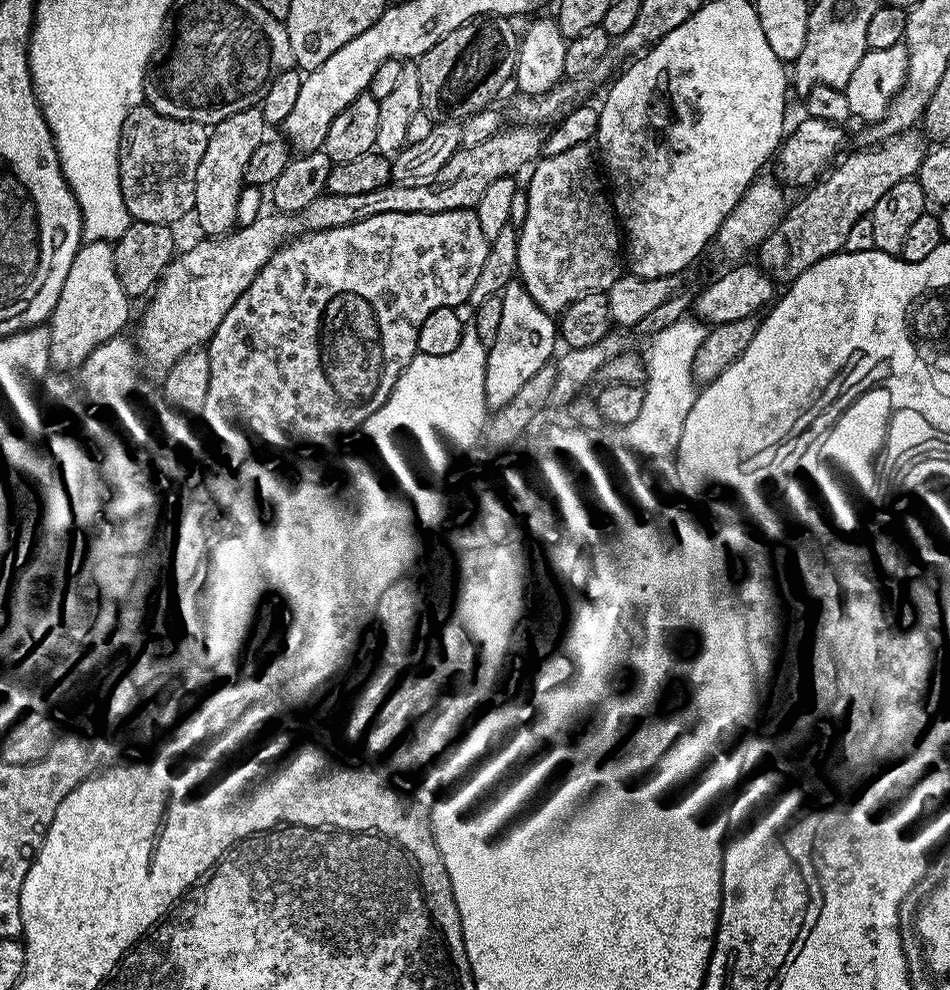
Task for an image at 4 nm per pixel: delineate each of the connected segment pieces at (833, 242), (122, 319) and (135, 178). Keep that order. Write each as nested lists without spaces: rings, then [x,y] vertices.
[[[920,130],[899,132],[896,136],[890,136],[887,140],[873,143],[868,147],[872,148],[864,148],[861,152],[854,152],[844,161],[841,159],[823,179],[807,189],[801,195],[804,197],[793,208],[791,205],[787,209],[784,219],[760,243],[758,263],[772,277],[773,281],[794,281],[798,278],[798,274],[810,270],[810,266],[814,266],[814,262],[841,251],[851,228],[854,227],[854,222],[858,222],[858,218],[871,214],[874,206],[878,206],[878,198],[882,198],[882,194],[886,194],[886,190],[890,190],[890,186],[898,186],[898,182],[913,179],[920,171],[924,156],[930,151],[929,141]]]
[[[107,240],[81,243],[52,311],[48,355],[51,367],[56,370],[76,368],[95,348],[102,346],[102,342],[121,335],[128,324],[128,304],[130,297],[122,290],[122,282],[118,282],[114,270],[113,245]]]
[[[141,106],[130,110],[130,114],[126,114],[126,122],[122,122],[122,134],[120,135],[120,185],[122,186],[122,198],[126,202],[126,210],[131,214],[133,221],[141,220],[142,222],[154,222],[155,224],[167,224],[169,226],[176,226],[176,223],[183,218],[184,215],[189,215],[192,212],[192,207],[194,206],[194,178],[196,177],[196,161],[198,159],[198,144],[196,148],[196,136],[203,137],[205,135],[206,128],[205,125],[195,124],[193,120],[175,120],[169,116],[163,116],[158,114],[153,110],[153,108],[147,106]]]

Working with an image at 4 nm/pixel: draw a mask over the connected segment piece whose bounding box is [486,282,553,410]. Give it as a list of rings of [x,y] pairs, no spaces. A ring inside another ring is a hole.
[[[513,282],[506,285],[502,293],[502,319],[498,325],[498,338],[487,345],[486,402],[489,409],[504,408],[518,394],[520,387],[542,366],[553,359],[548,348],[536,348],[536,331],[532,329],[532,299],[524,285]]]

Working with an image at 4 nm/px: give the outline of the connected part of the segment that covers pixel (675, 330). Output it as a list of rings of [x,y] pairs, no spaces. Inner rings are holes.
[[[683,318],[674,322],[647,341],[646,379],[642,385],[642,411],[634,422],[619,429],[620,444],[637,452],[640,458],[672,456],[678,442],[682,442],[682,430],[686,427],[686,414],[694,406],[698,385],[694,374],[694,354],[708,337],[709,329],[700,318]],[[692,319],[692,320],[690,320]]]

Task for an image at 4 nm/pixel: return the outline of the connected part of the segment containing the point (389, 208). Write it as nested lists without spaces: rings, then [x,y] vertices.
[[[538,126],[517,127],[505,127],[497,136],[478,146],[462,146],[452,155],[450,162],[446,162],[446,166],[442,166],[442,170],[429,180],[389,182],[366,194],[325,194],[297,212],[276,212],[272,216],[262,214],[250,222],[250,226],[237,227],[226,236],[200,238],[193,248],[185,252],[183,249],[173,256],[140,316],[134,343],[143,363],[166,370],[174,366],[182,354],[207,345],[218,326],[222,326],[222,318],[226,318],[230,306],[238,302],[262,266],[266,266],[276,249],[289,238],[303,236],[305,232],[350,226],[354,222],[374,218],[374,214],[475,209],[478,198],[482,198],[490,182],[520,174],[524,167],[527,169],[543,153],[545,131]]]

